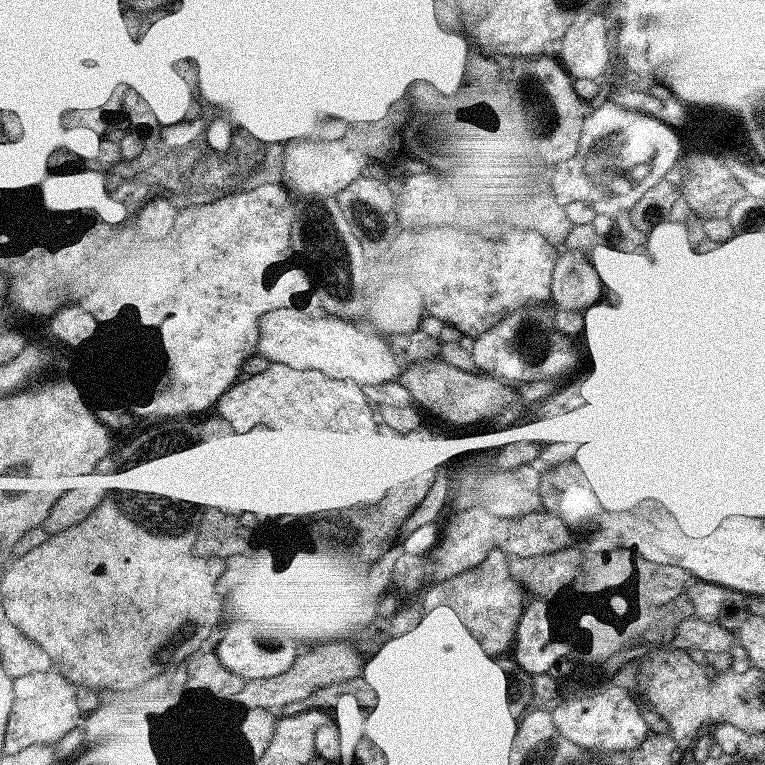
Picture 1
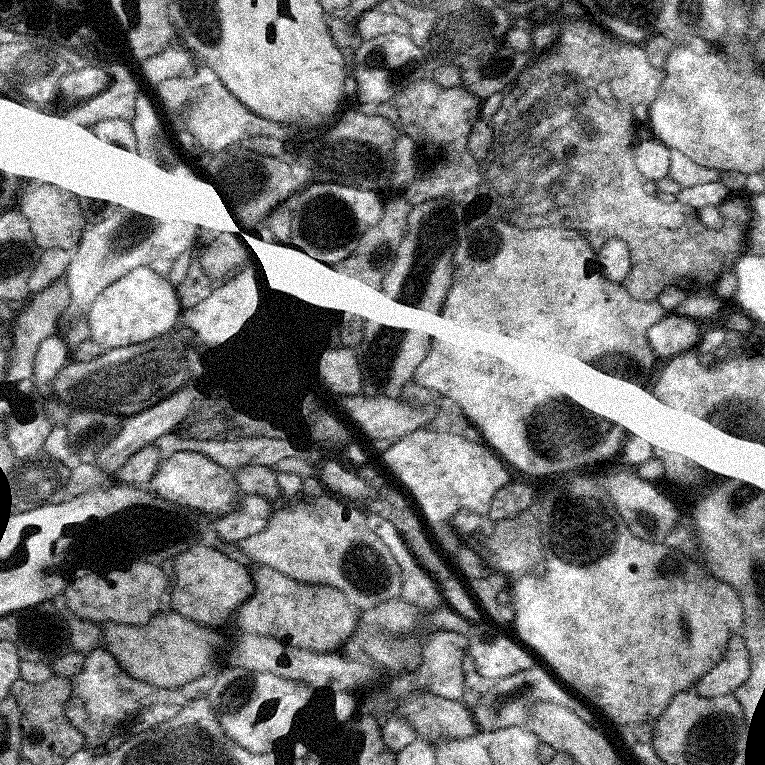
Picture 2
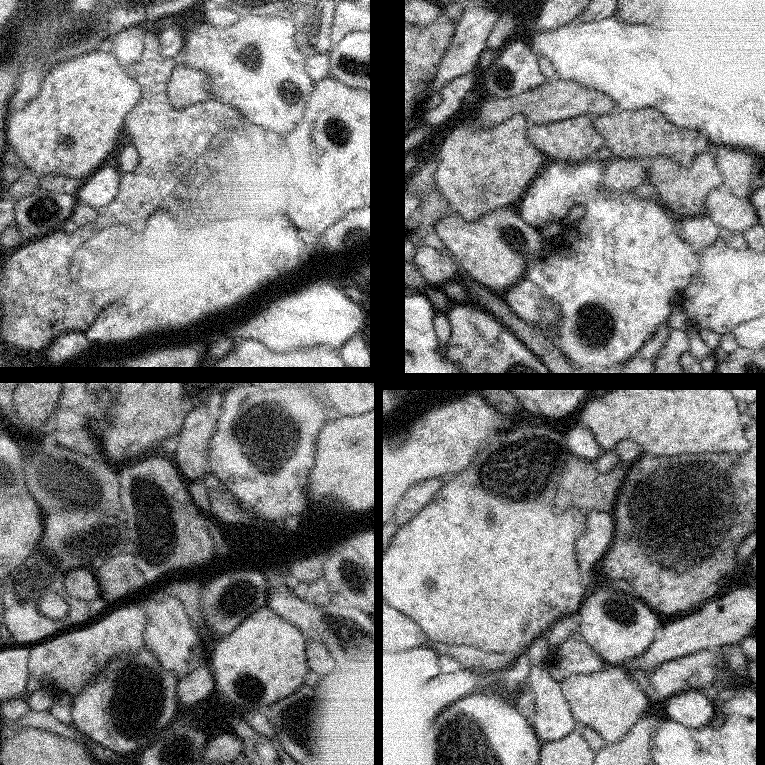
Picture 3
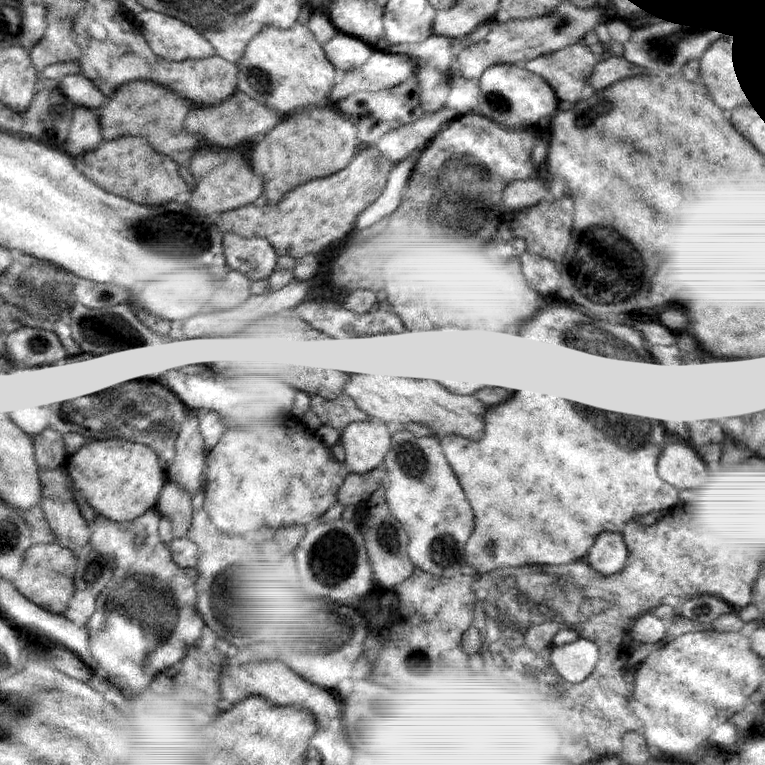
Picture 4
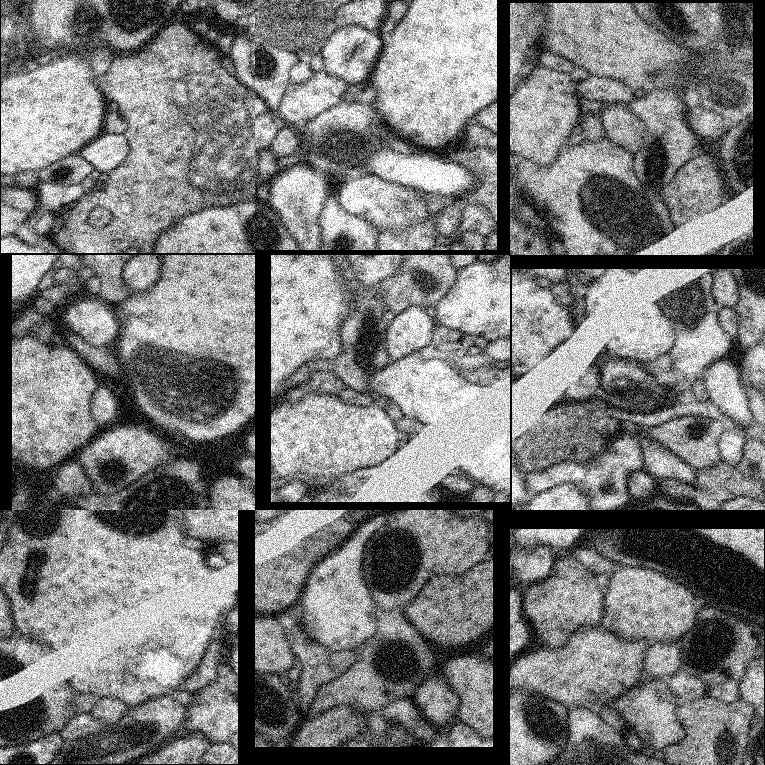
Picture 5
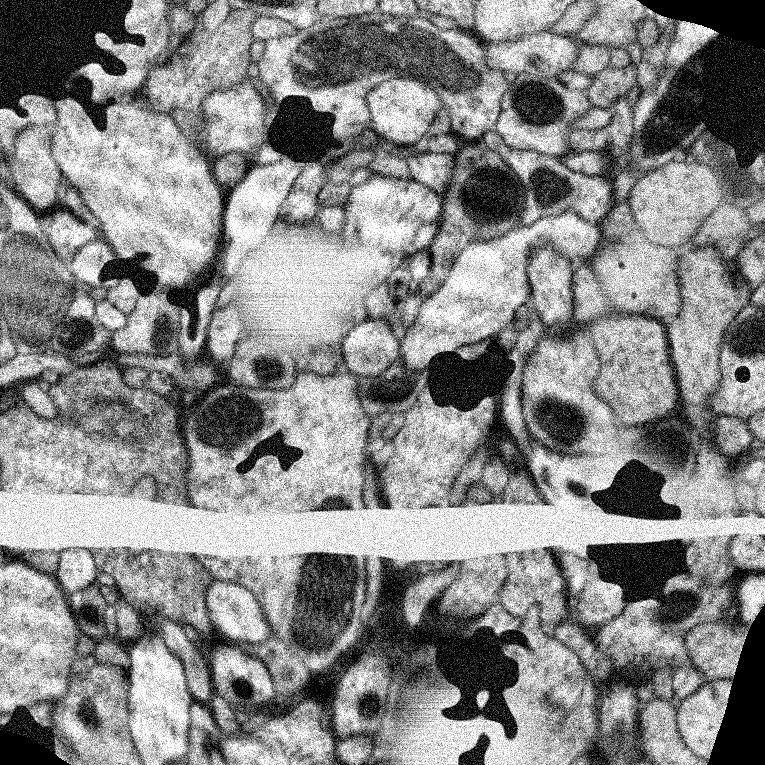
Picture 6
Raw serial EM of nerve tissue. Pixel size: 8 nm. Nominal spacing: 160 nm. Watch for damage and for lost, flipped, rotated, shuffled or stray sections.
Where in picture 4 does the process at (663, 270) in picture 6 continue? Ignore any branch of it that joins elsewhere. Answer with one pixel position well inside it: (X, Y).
(223, 180)

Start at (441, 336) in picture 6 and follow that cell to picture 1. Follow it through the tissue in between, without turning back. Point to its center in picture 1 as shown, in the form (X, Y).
(333, 346)

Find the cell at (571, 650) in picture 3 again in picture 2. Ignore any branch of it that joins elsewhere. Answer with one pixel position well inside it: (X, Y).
(507, 703)

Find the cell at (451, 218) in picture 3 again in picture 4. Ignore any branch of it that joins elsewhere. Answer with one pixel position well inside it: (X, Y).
(283, 68)

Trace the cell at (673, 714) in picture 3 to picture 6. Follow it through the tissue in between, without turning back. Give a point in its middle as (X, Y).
(751, 549)

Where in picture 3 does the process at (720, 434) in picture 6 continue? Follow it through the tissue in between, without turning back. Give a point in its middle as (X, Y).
(436, 267)

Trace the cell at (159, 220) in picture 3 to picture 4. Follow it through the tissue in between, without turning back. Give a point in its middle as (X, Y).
(607, 556)

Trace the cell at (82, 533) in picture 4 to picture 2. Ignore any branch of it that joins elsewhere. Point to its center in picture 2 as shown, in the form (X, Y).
(39, 318)

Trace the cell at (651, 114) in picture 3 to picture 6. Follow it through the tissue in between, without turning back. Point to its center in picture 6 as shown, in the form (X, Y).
(670, 203)

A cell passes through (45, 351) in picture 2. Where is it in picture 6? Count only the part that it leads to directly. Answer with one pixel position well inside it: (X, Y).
(544, 54)

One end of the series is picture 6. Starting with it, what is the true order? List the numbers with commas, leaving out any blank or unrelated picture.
6, 5, 2, 4, 1, 3

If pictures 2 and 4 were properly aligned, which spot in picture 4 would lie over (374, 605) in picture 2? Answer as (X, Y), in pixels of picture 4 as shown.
(377, 140)

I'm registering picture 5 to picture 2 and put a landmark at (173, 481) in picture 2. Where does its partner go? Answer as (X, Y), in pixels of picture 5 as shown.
(597, 487)

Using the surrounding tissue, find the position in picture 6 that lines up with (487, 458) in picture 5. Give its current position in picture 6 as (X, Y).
(471, 305)

